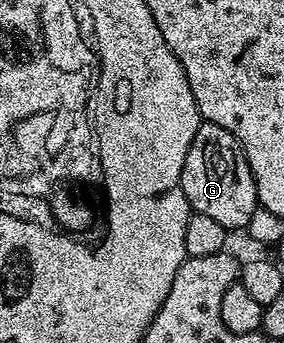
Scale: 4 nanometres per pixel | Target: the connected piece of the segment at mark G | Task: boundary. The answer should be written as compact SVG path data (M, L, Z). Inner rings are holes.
M200 122L194 138L188 142L185 164L180 169L180 188L194 212L207 215L228 231L244 230L258 209L256 181L237 139L217 124Z

